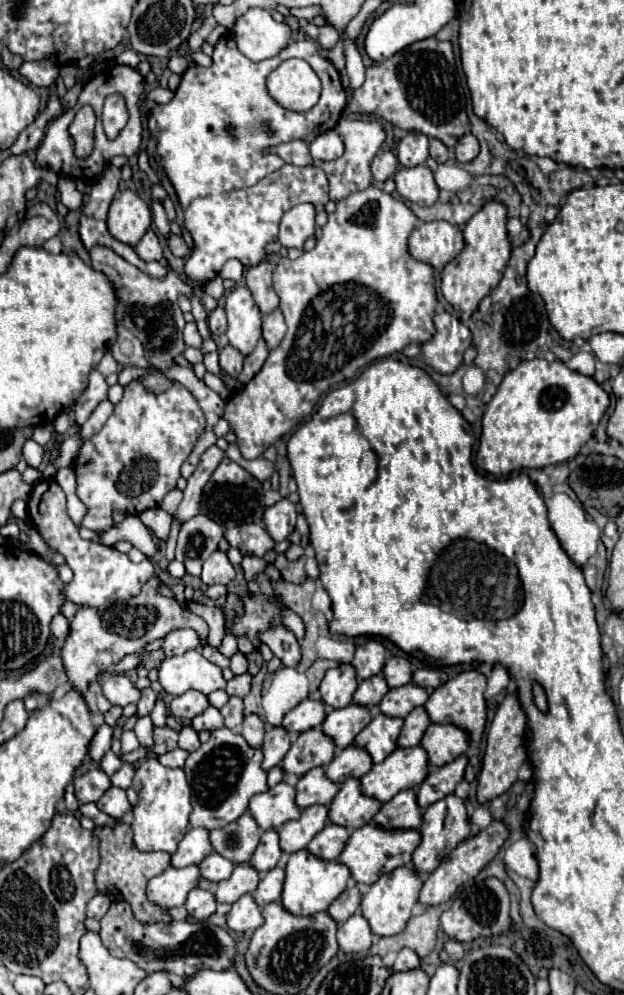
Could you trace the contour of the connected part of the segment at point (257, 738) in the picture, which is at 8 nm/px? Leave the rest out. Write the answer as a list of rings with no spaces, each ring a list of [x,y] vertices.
[[[247,715],[241,723],[241,735],[251,747],[261,747],[265,735],[265,723],[257,715]]]

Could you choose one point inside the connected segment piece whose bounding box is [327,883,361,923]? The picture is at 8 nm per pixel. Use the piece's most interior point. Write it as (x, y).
(347, 903)

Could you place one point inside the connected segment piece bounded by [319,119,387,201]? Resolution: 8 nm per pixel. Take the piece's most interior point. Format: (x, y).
(363, 138)

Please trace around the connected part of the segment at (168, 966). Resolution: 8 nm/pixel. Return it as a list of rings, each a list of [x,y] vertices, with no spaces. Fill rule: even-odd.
[[[113,901],[105,917],[101,919],[99,931],[103,945],[113,957],[129,959],[147,973],[165,971],[169,975],[191,977],[199,969],[223,971],[233,967],[235,941],[221,927],[207,921],[171,921],[171,923],[139,923],[125,901]]]

